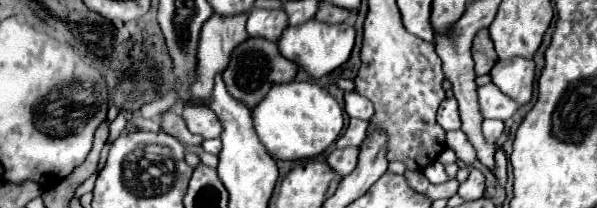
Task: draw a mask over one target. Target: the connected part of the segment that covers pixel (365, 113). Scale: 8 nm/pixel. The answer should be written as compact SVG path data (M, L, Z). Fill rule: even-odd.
M356 91L346 93L346 95L344 95L344 101L346 101L344 109L346 109L346 113L348 113L350 117L368 121L368 119L374 115L374 107L372 107L372 103L370 103L368 99L364 99L362 95L358 95Z

